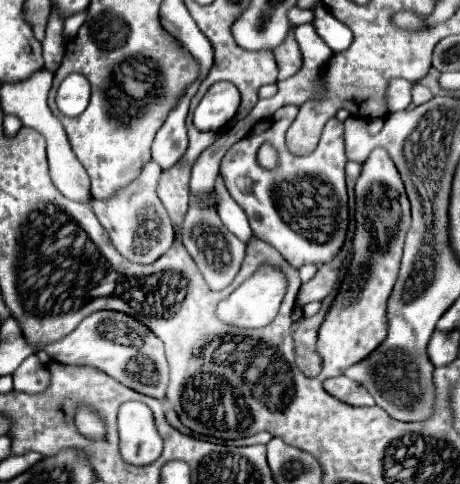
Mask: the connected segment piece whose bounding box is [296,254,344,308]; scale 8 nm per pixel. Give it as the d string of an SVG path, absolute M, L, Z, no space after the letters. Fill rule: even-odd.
M338 254L332 262L326 262L322 266L318 266L318 272L314 274L314 278L300 286L296 306L302 308L306 302L312 302L312 300L320 302L338 286L342 258L344 258L344 254Z

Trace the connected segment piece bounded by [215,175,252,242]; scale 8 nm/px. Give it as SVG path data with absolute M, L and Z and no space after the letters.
M219 175L215 182L215 192L218 198L218 214L224 222L224 226L236 234L242 242L248 242L252 238L252 230L248 224L248 216L246 212L232 200L232 196L228 194L228 190L224 188L224 182Z

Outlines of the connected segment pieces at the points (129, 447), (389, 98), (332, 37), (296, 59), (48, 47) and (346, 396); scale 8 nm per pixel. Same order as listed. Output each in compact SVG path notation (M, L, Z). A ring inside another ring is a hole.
M126 402L118 412L120 456L126 462L152 464L162 454L162 438L156 430L152 410L142 402Z
M394 78L386 88L386 108L388 114L406 110L410 106L410 88L412 84L402 78Z
M324 4L312 8L316 14L314 26L318 30L318 34L324 38L324 42L332 48L332 52L344 52L344 48L348 48L352 44L352 32L348 26L340 24L326 8Z
M290 26L288 38L274 50L276 64L278 64L278 81L294 76L302 68L302 54L300 48L296 46L294 30L296 26Z
M52 6L48 28L46 28L46 38L42 42L42 48L44 48L44 68L52 70L52 74L56 74L56 70L60 66L60 58L64 56L62 24L64 24L64 20L58 16L56 8Z
M334 376L334 378L326 378L322 382L324 390L332 396L336 396L336 400L348 404L348 406L372 406L374 398L368 394L368 390L364 386L360 386L358 382L342 376Z

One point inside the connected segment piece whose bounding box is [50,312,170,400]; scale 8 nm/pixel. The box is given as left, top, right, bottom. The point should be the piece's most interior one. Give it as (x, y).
(115, 343)

